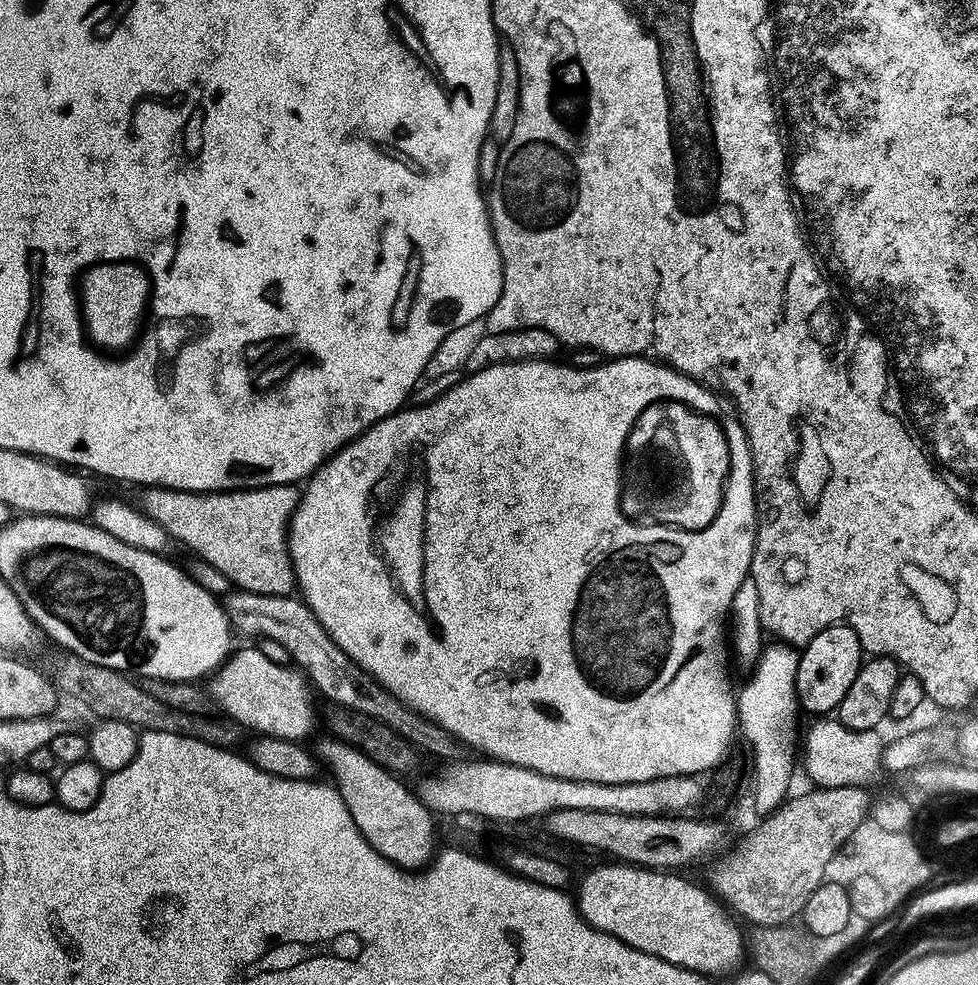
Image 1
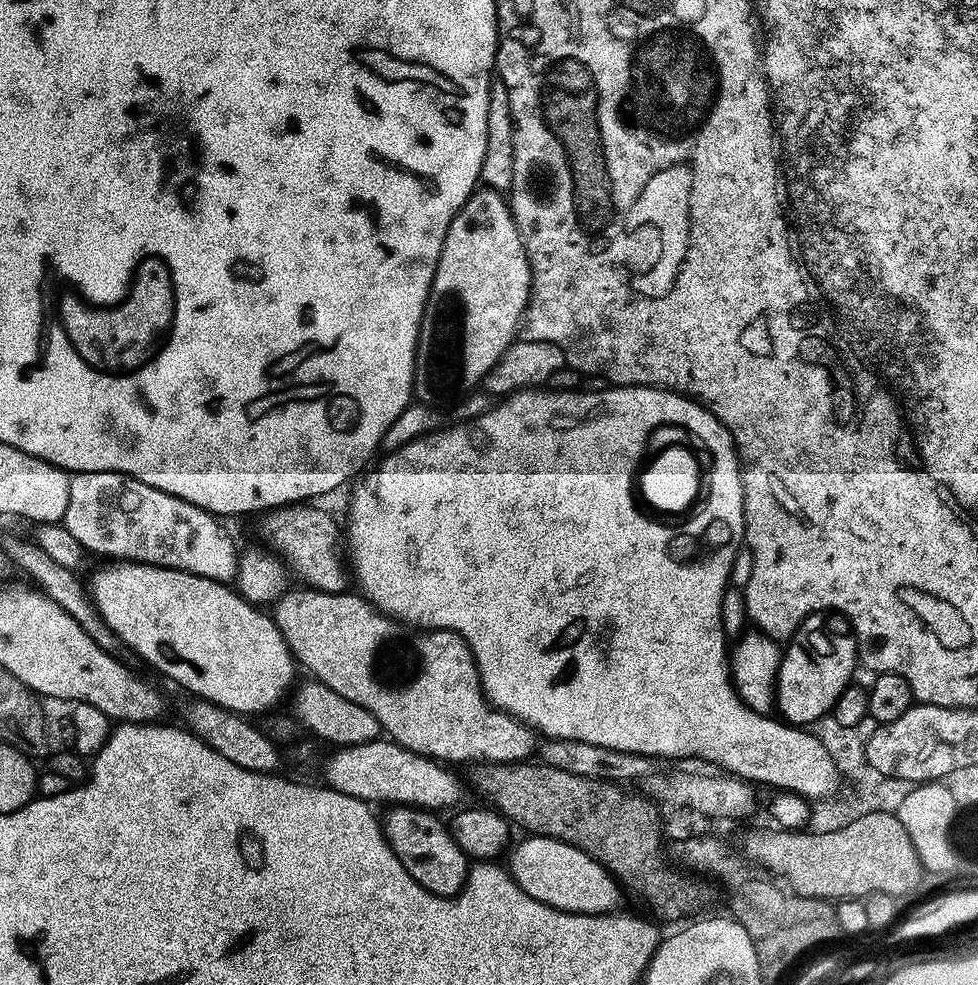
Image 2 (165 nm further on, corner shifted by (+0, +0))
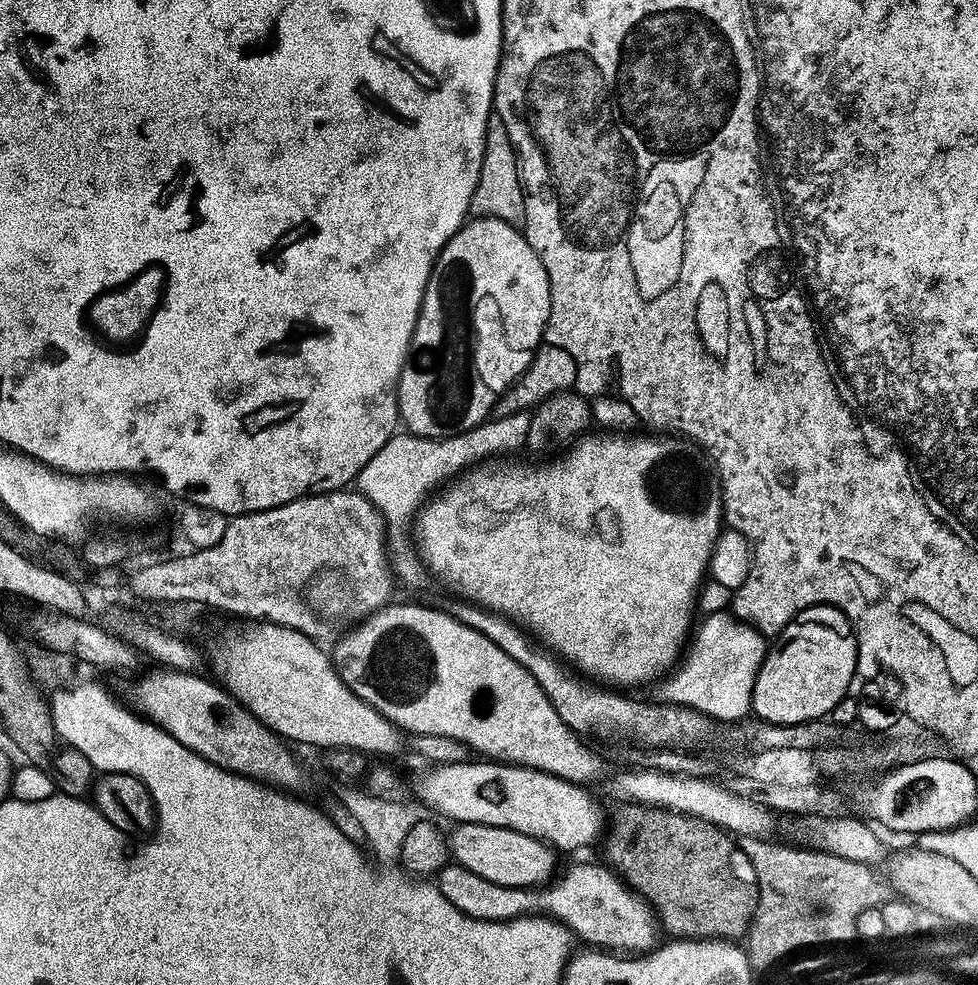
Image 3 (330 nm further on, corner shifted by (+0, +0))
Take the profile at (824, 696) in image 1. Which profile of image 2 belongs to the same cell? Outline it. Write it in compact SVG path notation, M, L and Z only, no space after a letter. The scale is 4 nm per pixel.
M813 612L801 622L800 629L787 641L780 657L774 689L774 704L778 712L780 708L779 715L793 726L809 726L816 719L831 713L838 698L853 683L852 671L855 668L858 668L858 640L850 621L840 612Z

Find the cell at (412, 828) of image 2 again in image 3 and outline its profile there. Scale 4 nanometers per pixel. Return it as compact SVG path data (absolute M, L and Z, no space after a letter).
M449 862L435 877L434 883L440 889L442 898L450 902L450 906L458 906L462 914L479 920L513 920L519 916L551 916L554 920L571 929L573 935L586 940L587 945L597 946L602 950L619 950L624 954L644 954L657 947L656 935L661 935L662 929L658 923L655 908L647 904L634 889L629 888L623 876L612 871L607 863L572 864L564 873L561 871L547 886L535 888L507 888L494 882L486 882L486 878L478 878L461 864Z

